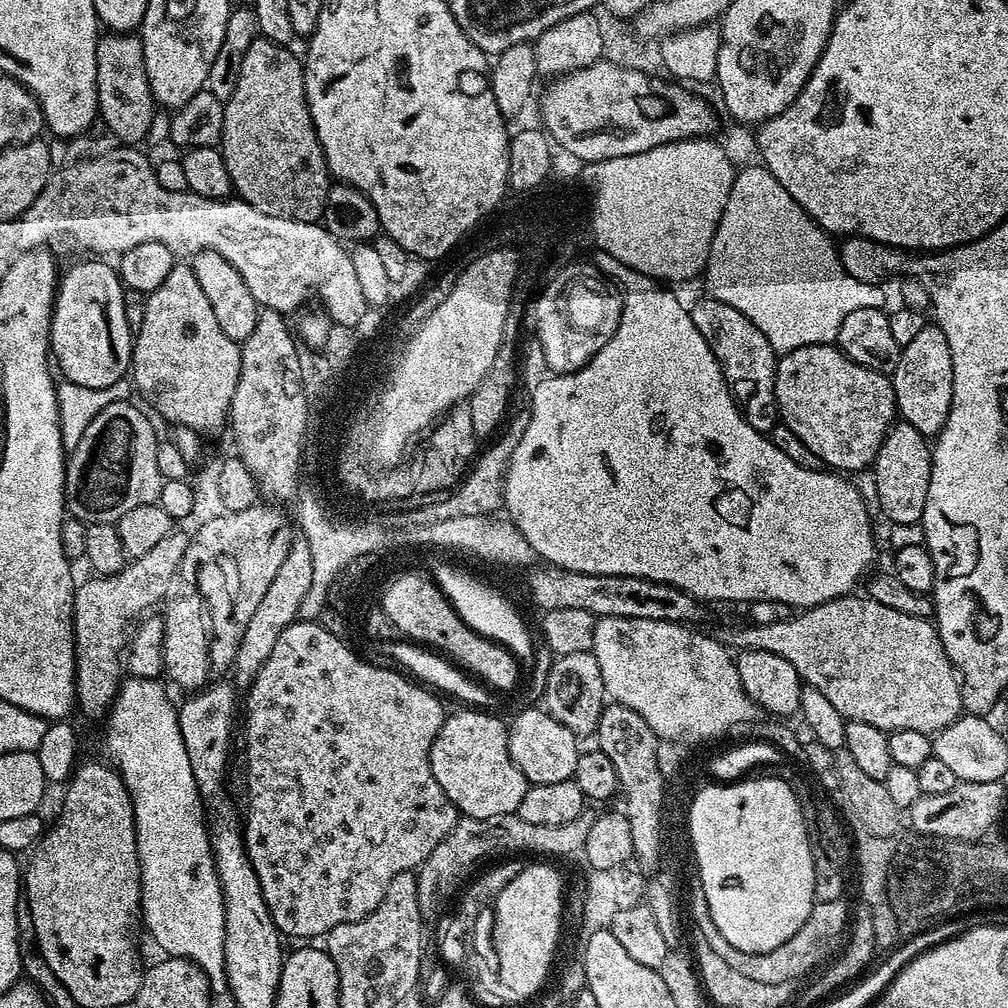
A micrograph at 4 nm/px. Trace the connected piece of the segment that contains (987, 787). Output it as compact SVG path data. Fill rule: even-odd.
M957 781L952 790L944 794L922 794L908 809L908 816L919 835L948 837L951 840L979 841L1000 818L1006 804L1006 784L1003 781Z

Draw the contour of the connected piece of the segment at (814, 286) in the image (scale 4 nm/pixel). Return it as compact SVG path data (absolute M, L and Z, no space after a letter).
M741 167L730 186L702 280L708 283L707 291L715 300L734 306L734 310L742 310L742 314L766 334L766 342L770 342L778 354L793 352L802 346L831 344L846 314L853 310L884 308L886 304L885 289L881 285L858 282L858 278L846 274L837 245L832 243L833 237L804 213L802 206L790 198L786 186L782 186L768 168Z

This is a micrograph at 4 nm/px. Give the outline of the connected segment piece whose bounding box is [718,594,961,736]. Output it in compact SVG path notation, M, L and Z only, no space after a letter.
M866 594L856 595L839 596L830 602L822 602L813 608L805 608L797 611L788 620L779 620L770 626L749 623L748 628L724 628L718 632L718 639L721 644L732 650L770 650L770 654L778 654L778 658L786 658L790 662L790 666L794 666L794 670L800 675L801 681L807 687L819 690L838 709L838 714L844 716L845 721L866 722L869 726L878 726L878 730L887 733L898 730L922 730L922 734L927 736L932 736L946 726L950 726L954 719L952 702L954 706L954 694L959 693L961 681L958 679L954 661L944 653L944 647L936 632L935 623L931 619L923 620L922 618L914 618L910 614L902 614L902 610L890 610L890 606L882 606L882 602L874 602Z

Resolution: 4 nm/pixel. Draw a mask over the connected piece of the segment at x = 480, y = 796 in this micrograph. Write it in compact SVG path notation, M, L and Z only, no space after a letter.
M466 710L445 715L444 724L434 738L434 746L430 750L430 770L434 770L434 778L438 778L438 786L442 786L442 794L450 798L461 817L492 821L495 815L506 815L518 810L522 802L522 794L529 788L527 778L514 766L508 749L508 726L502 719L491 716L488 710Z

